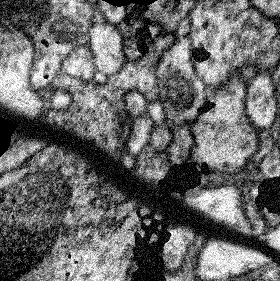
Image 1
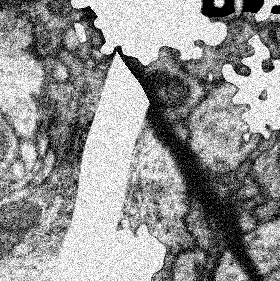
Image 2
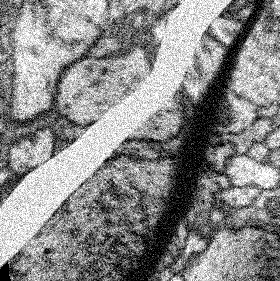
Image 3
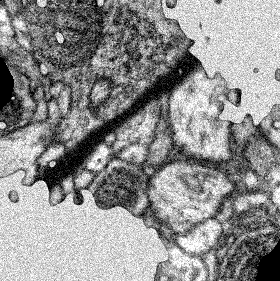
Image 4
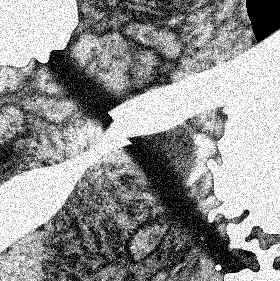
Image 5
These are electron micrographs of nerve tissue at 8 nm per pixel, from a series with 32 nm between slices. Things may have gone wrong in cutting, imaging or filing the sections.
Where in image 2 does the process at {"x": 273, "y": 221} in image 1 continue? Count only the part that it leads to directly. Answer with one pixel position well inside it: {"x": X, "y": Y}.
{"x": 269, "y": 208}

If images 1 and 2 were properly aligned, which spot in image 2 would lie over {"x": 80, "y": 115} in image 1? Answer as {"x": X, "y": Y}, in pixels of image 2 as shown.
{"x": 78, "y": 87}

